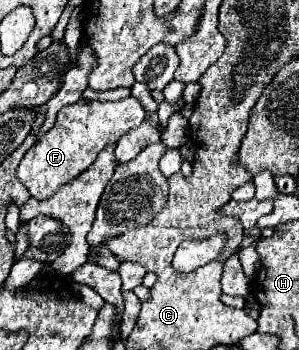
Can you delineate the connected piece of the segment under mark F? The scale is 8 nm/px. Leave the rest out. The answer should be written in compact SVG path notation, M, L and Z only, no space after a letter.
M135 96L119 102L79 100L77 104L69 104L57 112L57 122L53 124L53 128L27 150L27 154L19 162L17 178L25 184L33 198L47 200L61 186L83 174L105 146L117 144L125 132L137 128L145 120L145 116L147 112Z

